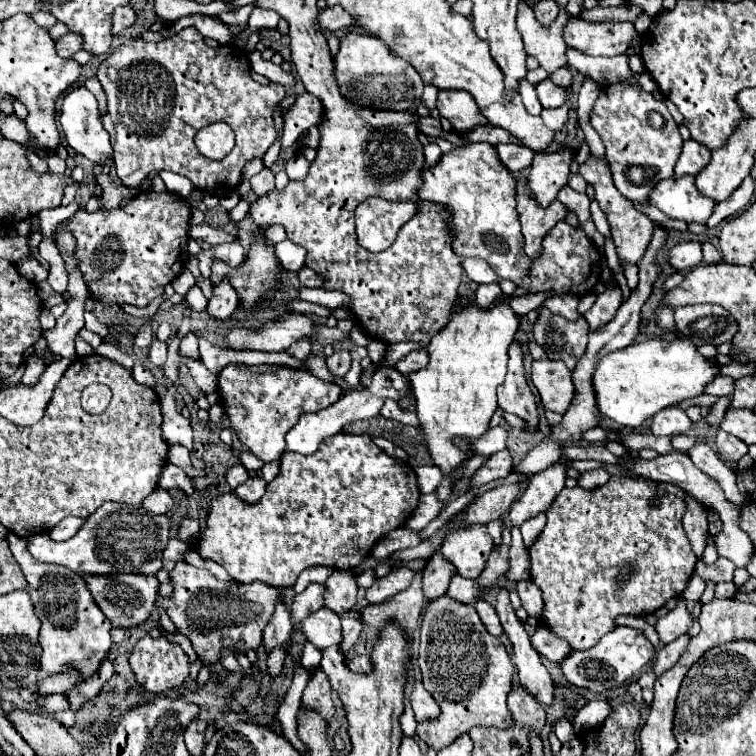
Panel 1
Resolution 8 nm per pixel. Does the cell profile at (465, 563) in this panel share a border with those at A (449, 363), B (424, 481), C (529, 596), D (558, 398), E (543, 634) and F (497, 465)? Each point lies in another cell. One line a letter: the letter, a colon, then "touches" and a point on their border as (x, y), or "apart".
A: apart
B: apart
C: apart
D: apart
E: apart
F: apart

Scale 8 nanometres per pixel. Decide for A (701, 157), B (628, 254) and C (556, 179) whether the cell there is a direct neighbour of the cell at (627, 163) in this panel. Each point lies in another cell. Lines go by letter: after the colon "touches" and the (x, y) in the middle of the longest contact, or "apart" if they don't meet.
A: touches (677, 159)
B: touches (613, 182)
C: apart

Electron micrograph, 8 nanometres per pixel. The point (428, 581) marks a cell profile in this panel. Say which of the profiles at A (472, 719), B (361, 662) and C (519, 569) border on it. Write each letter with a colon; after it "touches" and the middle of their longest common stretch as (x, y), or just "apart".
A: touches (437, 599)
B: apart
C: apart

